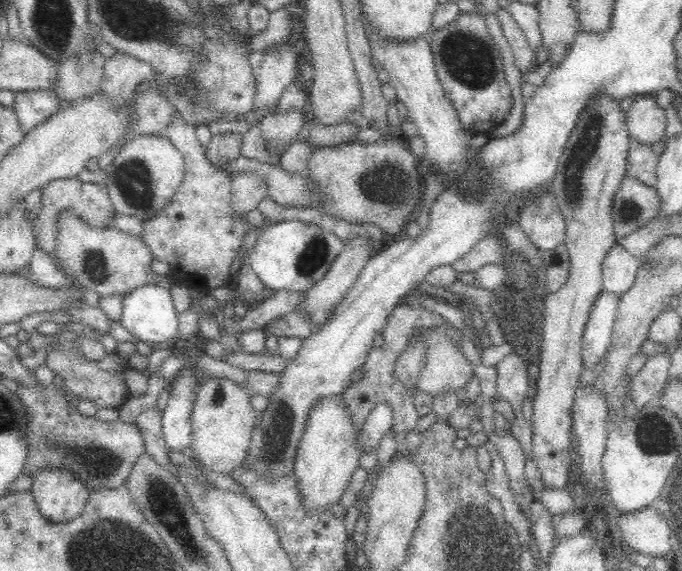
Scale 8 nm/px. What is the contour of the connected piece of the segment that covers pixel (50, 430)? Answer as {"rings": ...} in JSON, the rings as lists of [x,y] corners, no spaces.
{"rings":[[[55,383],[43,388],[28,388],[19,384],[19,389],[14,393],[24,403],[28,419],[30,419],[26,439],[28,460],[22,474],[37,474],[42,469],[56,467],[76,473],[90,487],[90,492],[103,488],[115,489],[125,484],[136,460],[145,452],[144,439],[135,424],[126,424],[119,418],[115,421],[100,421],[100,419],[80,414],[58,391]]]}

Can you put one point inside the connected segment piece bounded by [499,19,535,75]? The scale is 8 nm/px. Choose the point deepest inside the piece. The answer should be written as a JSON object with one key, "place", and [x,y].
{"place":[524,57]}

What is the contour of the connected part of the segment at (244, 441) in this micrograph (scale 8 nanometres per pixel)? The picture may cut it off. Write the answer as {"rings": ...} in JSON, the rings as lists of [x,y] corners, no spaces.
{"rings":[[[226,377],[202,379],[195,393],[191,412],[191,448],[198,458],[195,462],[200,462],[200,468],[206,468],[214,474],[230,476],[247,456],[259,413],[252,408],[243,388]]]}

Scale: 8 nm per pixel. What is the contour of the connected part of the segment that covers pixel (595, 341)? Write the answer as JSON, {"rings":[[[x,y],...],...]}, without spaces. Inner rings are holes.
{"rings":[[[603,289],[596,298],[595,304],[592,305],[581,338],[583,367],[594,367],[608,351],[617,317],[619,298],[620,296]]]}

